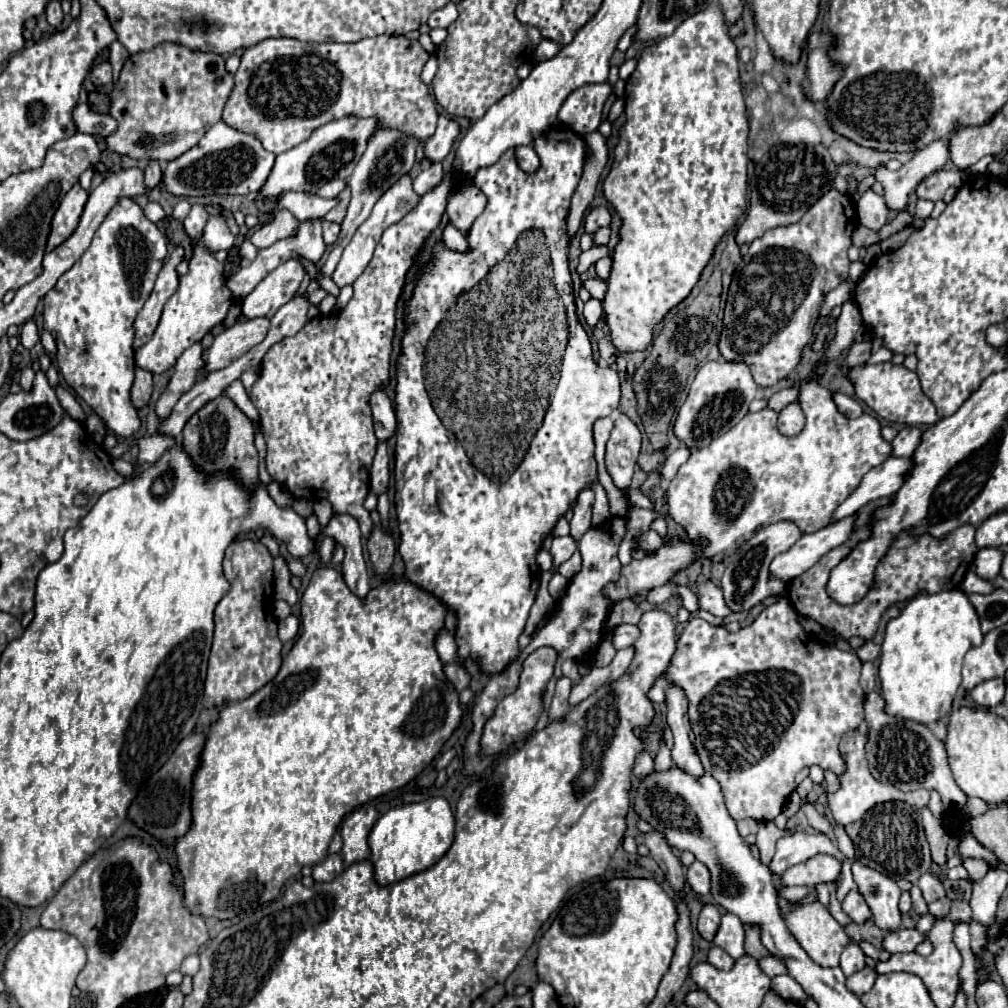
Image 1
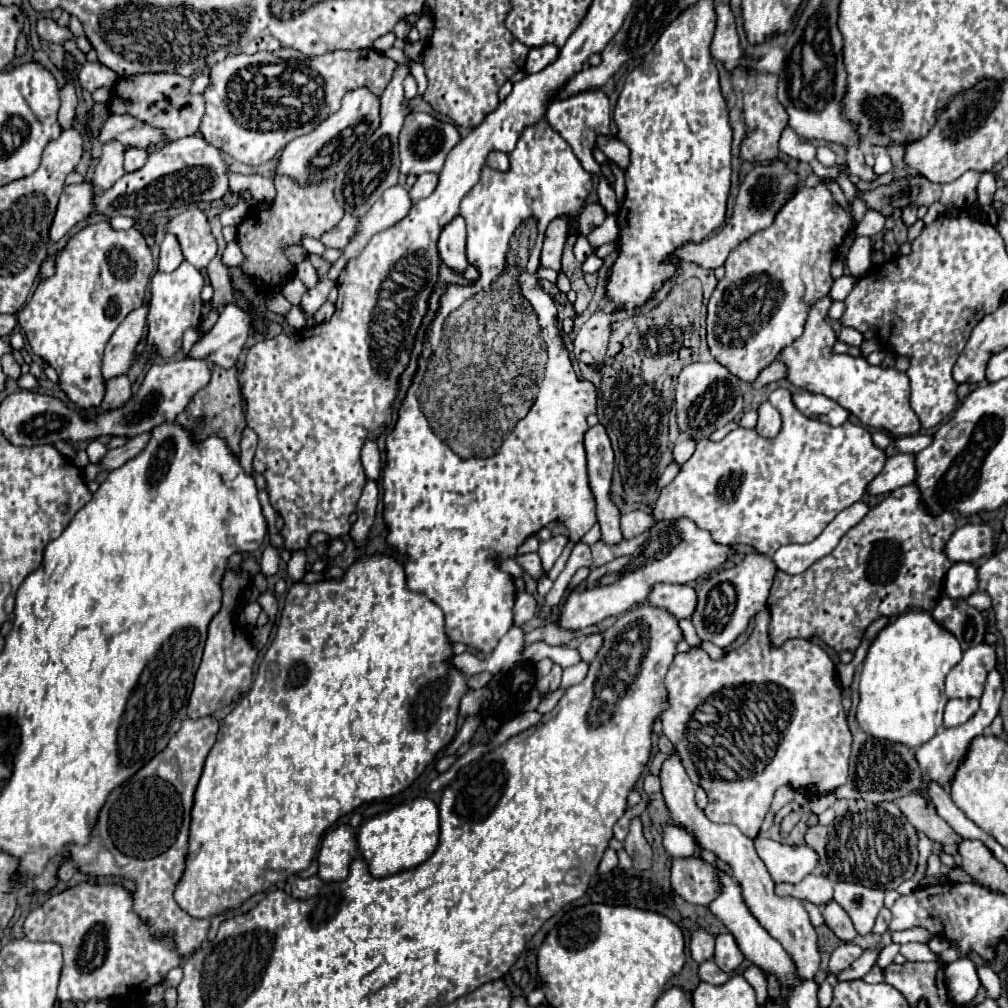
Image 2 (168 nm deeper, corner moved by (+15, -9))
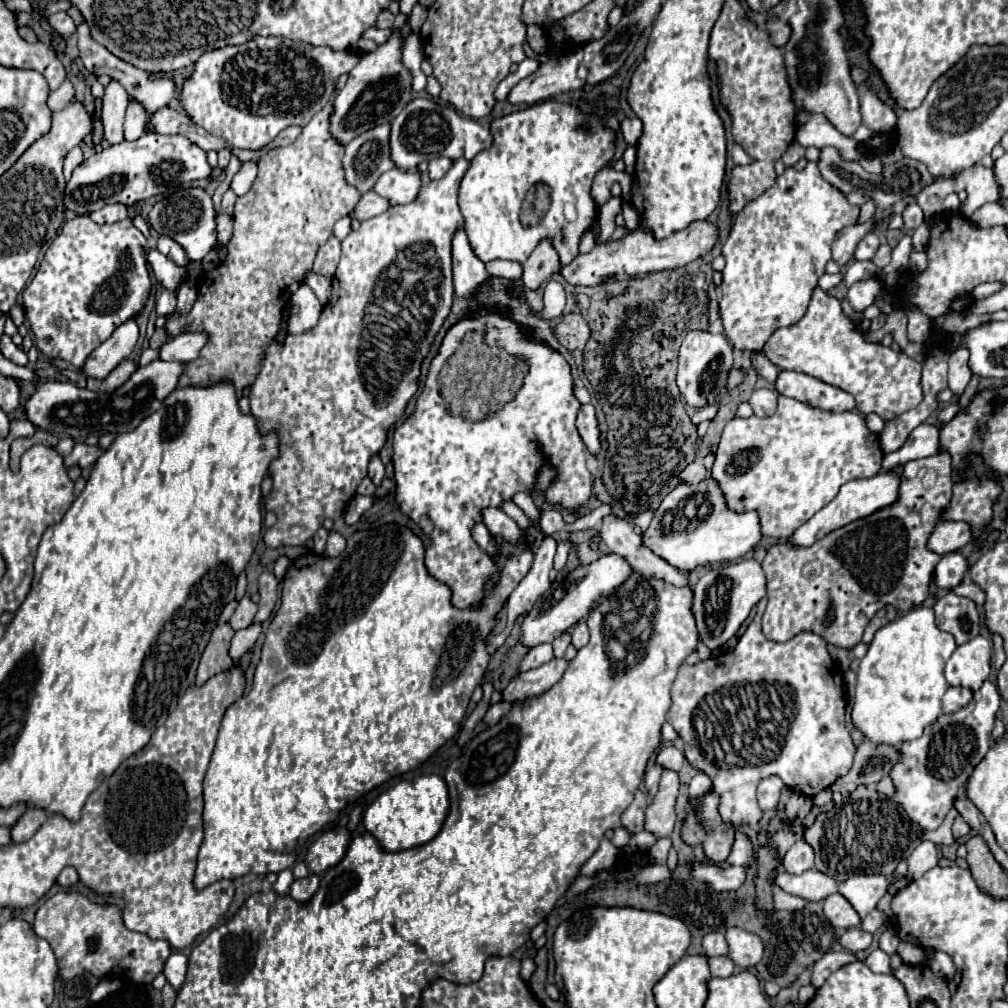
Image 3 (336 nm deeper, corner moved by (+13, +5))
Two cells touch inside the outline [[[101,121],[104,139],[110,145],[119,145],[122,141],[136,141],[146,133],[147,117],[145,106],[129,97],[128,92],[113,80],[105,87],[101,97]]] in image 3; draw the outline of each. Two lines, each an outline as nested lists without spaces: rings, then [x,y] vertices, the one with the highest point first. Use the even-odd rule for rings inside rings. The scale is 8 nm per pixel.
[[[115,80],[105,87],[105,93],[101,99],[103,106],[100,116],[104,128],[104,139],[110,145],[119,145],[125,141],[123,122],[125,121],[127,105],[132,99],[124,87]]]
[[[132,99],[127,105],[125,121],[123,122],[125,141],[136,141],[142,137],[142,134],[146,133],[146,130],[148,128],[145,106]]]

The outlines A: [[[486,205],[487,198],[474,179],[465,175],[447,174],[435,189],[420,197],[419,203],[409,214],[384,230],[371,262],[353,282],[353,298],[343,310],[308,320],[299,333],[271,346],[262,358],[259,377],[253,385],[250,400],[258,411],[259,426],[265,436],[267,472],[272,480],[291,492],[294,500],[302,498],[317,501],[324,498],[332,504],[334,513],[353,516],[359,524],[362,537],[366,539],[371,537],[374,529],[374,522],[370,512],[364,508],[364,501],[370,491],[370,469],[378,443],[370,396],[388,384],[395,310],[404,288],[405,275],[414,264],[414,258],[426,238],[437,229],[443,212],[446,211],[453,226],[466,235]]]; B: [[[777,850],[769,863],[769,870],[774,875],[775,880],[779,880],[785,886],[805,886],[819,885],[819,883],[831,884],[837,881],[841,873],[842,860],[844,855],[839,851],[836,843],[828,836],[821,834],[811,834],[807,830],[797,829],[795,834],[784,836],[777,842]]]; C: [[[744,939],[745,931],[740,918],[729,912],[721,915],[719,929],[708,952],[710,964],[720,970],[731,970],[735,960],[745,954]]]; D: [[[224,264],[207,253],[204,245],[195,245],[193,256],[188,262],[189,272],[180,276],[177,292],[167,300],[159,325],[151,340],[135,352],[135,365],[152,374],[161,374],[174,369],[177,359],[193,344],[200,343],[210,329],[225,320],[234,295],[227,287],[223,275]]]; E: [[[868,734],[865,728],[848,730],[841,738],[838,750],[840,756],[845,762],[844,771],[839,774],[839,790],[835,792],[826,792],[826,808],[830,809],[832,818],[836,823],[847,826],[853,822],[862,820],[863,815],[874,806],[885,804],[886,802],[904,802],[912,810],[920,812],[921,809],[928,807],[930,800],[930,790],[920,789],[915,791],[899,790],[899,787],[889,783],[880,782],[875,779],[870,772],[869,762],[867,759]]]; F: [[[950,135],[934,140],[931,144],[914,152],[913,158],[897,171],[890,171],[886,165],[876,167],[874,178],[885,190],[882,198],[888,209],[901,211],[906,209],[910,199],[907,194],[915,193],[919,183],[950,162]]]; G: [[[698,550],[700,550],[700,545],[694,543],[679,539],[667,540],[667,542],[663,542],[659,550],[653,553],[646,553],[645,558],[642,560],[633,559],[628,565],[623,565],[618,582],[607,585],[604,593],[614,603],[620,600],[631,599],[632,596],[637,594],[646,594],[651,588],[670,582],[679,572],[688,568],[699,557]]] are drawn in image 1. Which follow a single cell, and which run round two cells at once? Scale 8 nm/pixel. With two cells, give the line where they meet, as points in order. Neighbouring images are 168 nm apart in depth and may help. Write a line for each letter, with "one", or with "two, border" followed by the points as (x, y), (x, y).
A: two, border (451, 174), (452, 186), (446, 198), (446, 210)
B: two, border (840, 861), (832, 854), (819, 852), (805, 861), (791, 865), (779, 879)
C: two, border (712, 945), (721, 947), (734, 960)
D: one
E: one
F: one
G: one

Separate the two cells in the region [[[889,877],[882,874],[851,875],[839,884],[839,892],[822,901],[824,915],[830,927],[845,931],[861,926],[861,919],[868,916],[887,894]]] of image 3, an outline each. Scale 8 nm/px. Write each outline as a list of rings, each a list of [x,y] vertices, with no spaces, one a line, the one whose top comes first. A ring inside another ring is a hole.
[[[882,874],[851,875],[839,884],[839,892],[861,919],[868,916],[887,894],[889,877]]]
[[[840,892],[832,893],[822,901],[824,915],[830,927],[842,927],[845,931],[861,926],[861,917]]]

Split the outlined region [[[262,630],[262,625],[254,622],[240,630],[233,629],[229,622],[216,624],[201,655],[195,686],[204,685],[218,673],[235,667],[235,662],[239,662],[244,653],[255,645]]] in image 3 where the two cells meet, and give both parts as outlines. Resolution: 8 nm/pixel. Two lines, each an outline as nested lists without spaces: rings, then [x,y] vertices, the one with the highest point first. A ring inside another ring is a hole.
[[[229,622],[218,623],[211,633],[210,640],[201,655],[197,674],[195,677],[195,686],[201,686],[226,670],[235,667],[235,659],[229,654],[232,638],[234,638],[235,629]]]
[[[254,622],[246,629],[235,630],[229,650],[230,657],[235,659],[235,662],[239,662],[244,653],[255,645],[262,630],[262,625]]]

